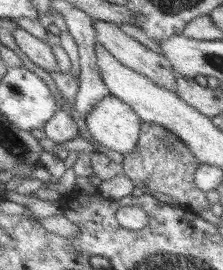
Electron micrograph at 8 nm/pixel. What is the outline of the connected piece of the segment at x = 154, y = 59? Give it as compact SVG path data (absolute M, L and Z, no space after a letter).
M102 20L95 21L95 28L98 41L122 63L178 93L178 78L170 58L152 51L144 43L125 33L121 25Z

